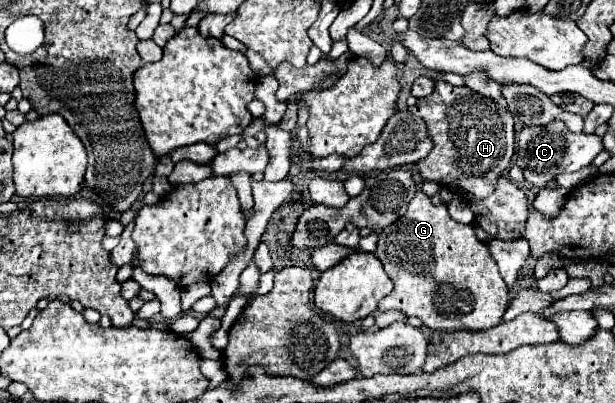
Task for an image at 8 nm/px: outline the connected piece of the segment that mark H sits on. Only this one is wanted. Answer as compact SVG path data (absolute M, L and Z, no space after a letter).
M436 82L434 94L420 98L414 108L408 108L412 116L422 118L426 122L428 136L434 142L434 148L426 158L416 162L418 174L424 180L434 180L440 186L446 188L458 188L460 192L472 196L474 200L484 200L496 190L498 178L504 174L504 170L510 166L512 154L514 154L514 120L512 114L500 106L498 102L470 90L468 86L452 86L446 82Z

